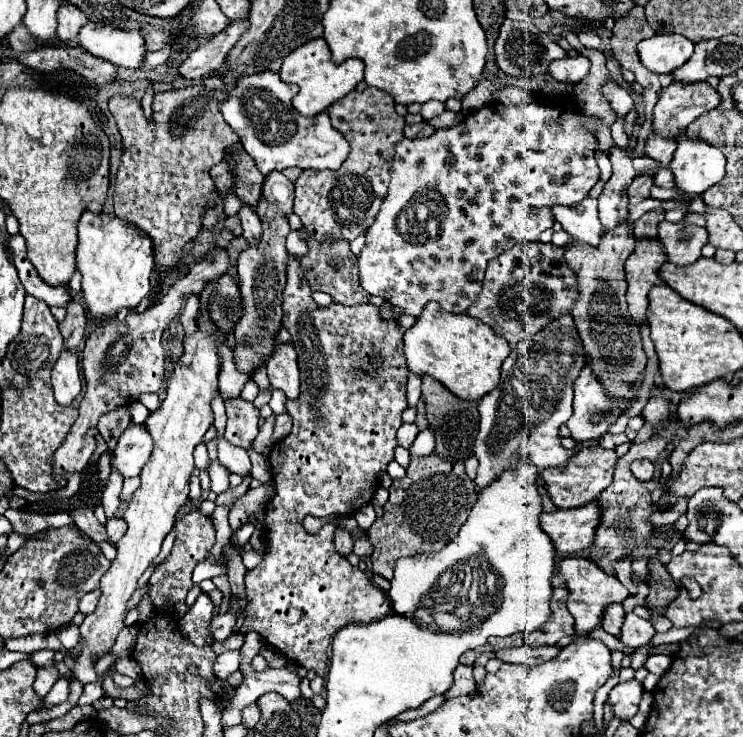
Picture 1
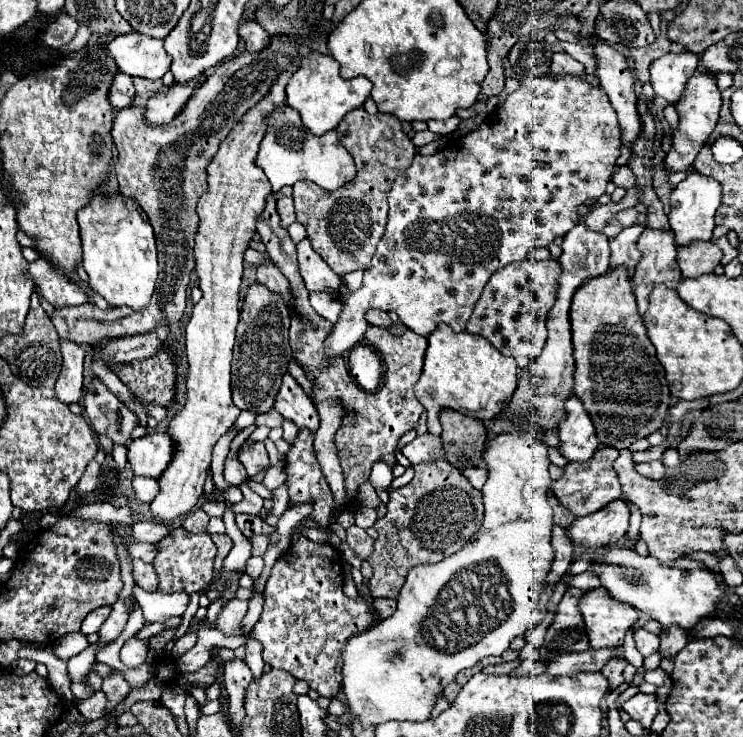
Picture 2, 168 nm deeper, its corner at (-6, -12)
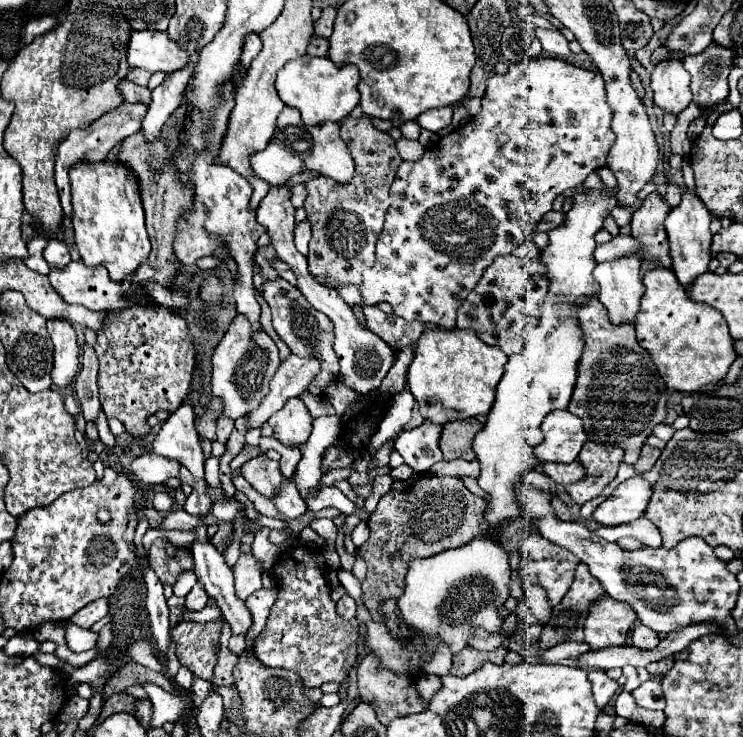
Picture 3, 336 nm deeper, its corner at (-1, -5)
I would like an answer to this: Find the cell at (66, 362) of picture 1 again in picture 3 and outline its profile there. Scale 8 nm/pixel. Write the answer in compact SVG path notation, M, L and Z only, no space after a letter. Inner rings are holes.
M48 319L48 333L54 343L54 369L52 381L56 387L66 387L78 373L80 353L76 343L76 333L72 325L64 319Z

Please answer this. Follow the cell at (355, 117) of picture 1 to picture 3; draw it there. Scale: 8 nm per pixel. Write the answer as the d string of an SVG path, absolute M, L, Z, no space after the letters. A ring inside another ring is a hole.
M346 117L340 125L354 161L356 173L348 183L336 183L328 177L316 177L306 183L308 197L304 201L306 219L312 225L308 273L324 287L338 289L342 285L360 285L364 269L374 265L374 247L390 207L390 185L396 179L396 169L402 157L396 151L396 141L378 131L368 117Z

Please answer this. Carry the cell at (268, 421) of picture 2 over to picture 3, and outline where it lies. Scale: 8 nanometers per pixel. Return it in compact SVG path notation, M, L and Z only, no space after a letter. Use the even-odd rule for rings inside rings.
M244 417L236 419L236 427L234 427L234 431L230 433L230 437L228 437L228 443L226 443L226 447L228 447L228 457L236 457L236 455L242 451L242 447L244 447L246 423L242 423L242 421L244 421Z

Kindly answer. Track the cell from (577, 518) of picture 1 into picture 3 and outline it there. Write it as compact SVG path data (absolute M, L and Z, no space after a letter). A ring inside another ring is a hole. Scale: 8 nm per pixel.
M634 475L626 481L622 481L612 497L608 497L596 511L594 519L600 525L620 525L620 523L630 523L638 517L642 517L650 497L652 497L652 485L642 477Z

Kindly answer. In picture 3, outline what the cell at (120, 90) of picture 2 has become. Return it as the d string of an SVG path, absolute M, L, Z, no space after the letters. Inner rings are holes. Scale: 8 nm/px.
M122 81L120 83L120 91L126 103L142 103L148 105L152 101L152 93L148 87L138 87L132 81Z

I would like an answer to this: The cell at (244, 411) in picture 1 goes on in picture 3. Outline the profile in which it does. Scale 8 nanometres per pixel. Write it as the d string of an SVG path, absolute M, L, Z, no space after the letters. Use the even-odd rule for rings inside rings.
M256 457L248 461L242 467L242 475L258 493L266 495L268 499L274 499L280 485L286 481L286 477L280 473L278 461L270 461L268 457Z

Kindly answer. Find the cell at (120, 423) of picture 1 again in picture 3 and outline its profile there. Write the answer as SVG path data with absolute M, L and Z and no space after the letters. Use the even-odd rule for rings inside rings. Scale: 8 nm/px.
M84 343L80 371L74 377L74 391L76 391L76 401L80 403L80 409L82 409L84 417L86 417L86 421L96 419L96 415L100 413L96 375L98 375L98 359L96 359L96 353L94 353L92 345Z

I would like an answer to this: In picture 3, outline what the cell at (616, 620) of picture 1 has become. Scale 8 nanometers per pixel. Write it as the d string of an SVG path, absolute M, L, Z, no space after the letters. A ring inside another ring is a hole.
M592 671L592 673L588 673L588 679L592 683L592 695L594 695L596 707L602 711L612 701L612 697L618 693L620 685L616 681L608 679L608 675L604 671Z

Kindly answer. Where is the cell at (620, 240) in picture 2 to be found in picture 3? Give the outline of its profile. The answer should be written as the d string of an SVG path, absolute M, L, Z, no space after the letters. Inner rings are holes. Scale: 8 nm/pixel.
M632 255L610 263L600 263L592 275L600 285L598 301L606 307L612 325L634 323L644 293L640 259Z

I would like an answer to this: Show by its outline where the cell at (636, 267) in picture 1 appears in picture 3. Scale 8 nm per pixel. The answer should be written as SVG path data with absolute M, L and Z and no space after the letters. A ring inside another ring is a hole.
M656 191L650 193L642 205L632 215L632 237L642 243L642 251L638 253L640 259L658 259L662 267L670 267L670 253L668 253L668 235L664 229L664 219L668 217L670 207L662 195Z

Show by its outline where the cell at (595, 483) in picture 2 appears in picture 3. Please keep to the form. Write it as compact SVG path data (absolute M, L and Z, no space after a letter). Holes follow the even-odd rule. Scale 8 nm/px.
M586 441L578 455L578 459L586 469L586 479L566 485L566 491L572 497L572 501L578 505L584 505L586 501L598 497L602 489L616 477L622 457L624 457L624 451L616 445Z

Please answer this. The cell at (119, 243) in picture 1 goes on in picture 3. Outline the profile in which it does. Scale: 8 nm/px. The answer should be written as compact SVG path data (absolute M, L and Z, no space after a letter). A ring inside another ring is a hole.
M118 161L76 163L70 169L74 233L76 247L88 267L104 265L112 281L124 281L134 275L136 267L148 257L150 241L144 227L144 209L140 199L138 177Z

